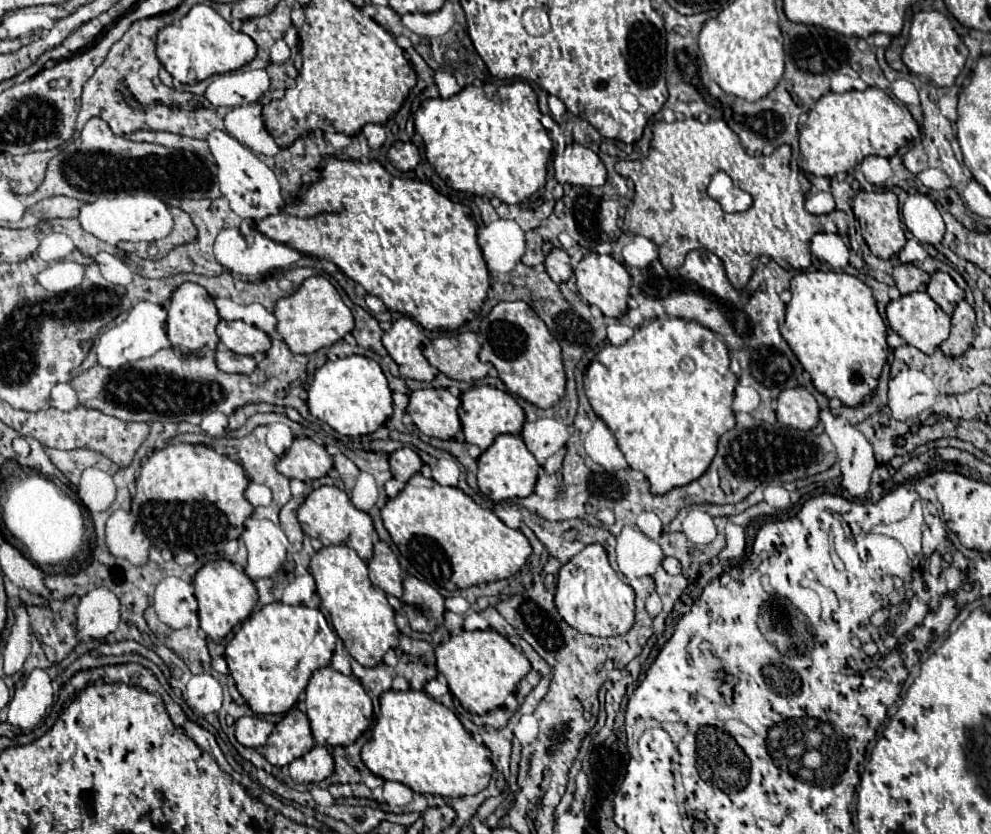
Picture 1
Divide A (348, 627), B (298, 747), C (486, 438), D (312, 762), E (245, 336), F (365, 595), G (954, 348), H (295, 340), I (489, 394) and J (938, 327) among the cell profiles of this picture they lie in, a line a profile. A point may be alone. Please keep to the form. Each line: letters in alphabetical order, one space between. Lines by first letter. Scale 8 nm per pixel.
A F
B
C I
D
E
G
H
J

